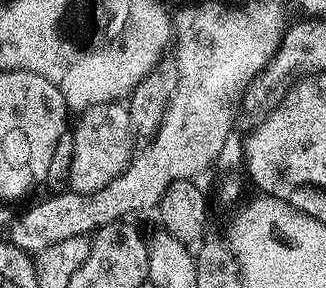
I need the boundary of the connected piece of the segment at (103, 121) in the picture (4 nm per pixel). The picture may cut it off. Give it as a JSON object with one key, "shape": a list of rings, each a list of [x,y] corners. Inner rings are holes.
{"shape":[[[121,102],[89,104],[72,133],[74,159],[67,177],[69,188],[81,195],[94,193],[108,185],[128,167],[136,149],[127,106]]]}

